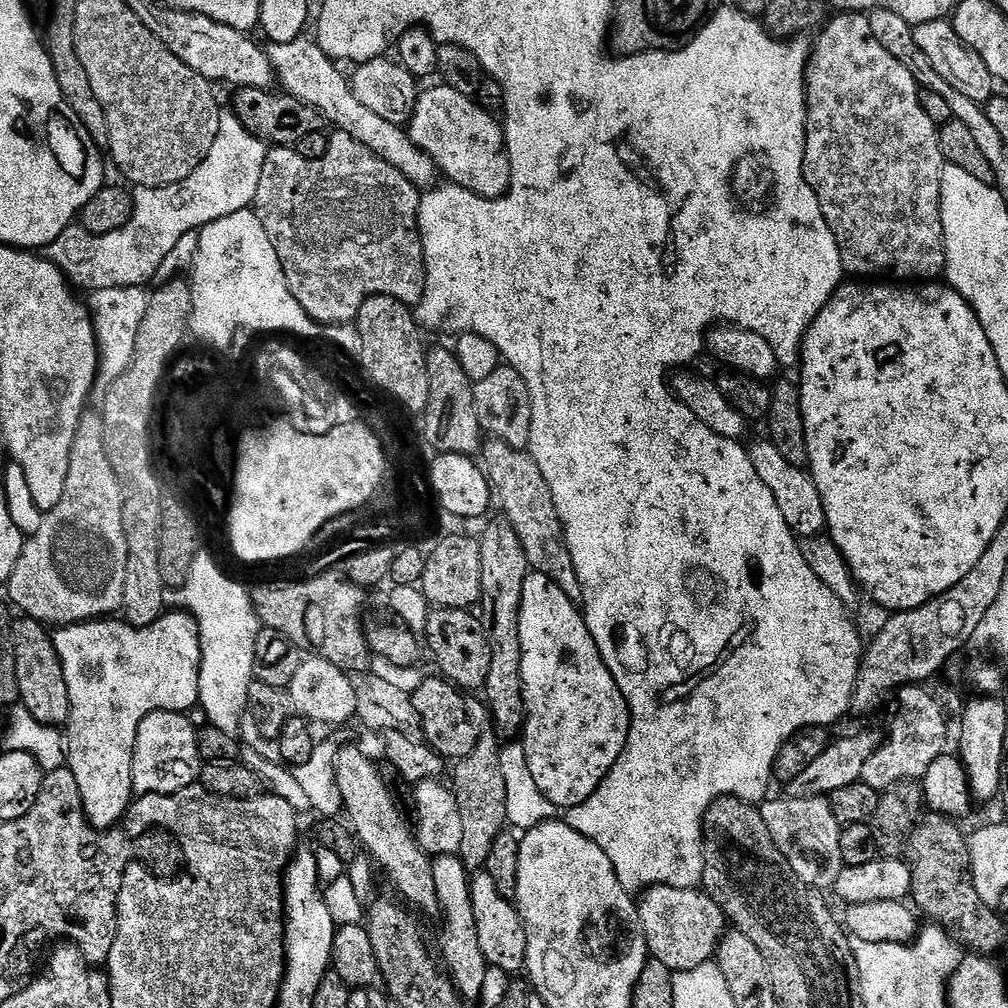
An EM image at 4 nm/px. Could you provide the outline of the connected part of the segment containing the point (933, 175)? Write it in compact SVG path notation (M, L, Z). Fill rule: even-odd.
M841 11L840 16L833 15L823 25L819 33L820 41L815 41L812 59L808 62L806 91L808 93L808 133L806 134L806 154L804 155L804 177L814 190L818 202L822 206L822 214L840 243L840 257L844 263L845 273L852 278L875 278L880 282L932 282L944 276L944 231L942 230L942 214L940 213L940 187L942 186L942 170L946 163L940 149L940 133L938 126L926 118L926 110L922 110L920 101L920 85L916 83L914 74L874 38L874 30L870 30L868 16L858 12Z

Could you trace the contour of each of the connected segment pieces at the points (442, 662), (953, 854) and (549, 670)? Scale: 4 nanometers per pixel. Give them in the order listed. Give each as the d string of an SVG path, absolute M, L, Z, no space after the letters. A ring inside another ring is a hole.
M433 607L428 613L428 621L423 630L426 648L436 659L439 675L461 690L468 688L483 689L490 670L488 635L484 632L479 615L462 608ZM428 636L428 640L427 640Z
M928 814L912 831L906 845L906 859L912 868L910 900L921 917L929 916L929 921L947 932L961 949L972 954L996 954L1004 944L1006 925L993 909L980 903L972 881L968 842L956 824L959 823L947 816Z
M532 572L522 586L522 606L518 626L522 646L522 694L526 719L522 733L526 761L538 789L557 809L567 810L586 802L608 776L626 746L632 715L614 674L606 666L590 630L586 626L577 601L562 594L550 578Z

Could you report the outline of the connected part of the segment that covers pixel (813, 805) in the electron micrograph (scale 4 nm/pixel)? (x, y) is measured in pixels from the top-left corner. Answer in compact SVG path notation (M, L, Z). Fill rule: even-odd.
M815 796L809 800L802 798L765 799L759 807L763 821L770 830L774 844L786 858L792 872L807 886L817 890L835 889L838 874L845 868L842 862L842 838L840 837L841 824L834 818L830 810L827 796Z

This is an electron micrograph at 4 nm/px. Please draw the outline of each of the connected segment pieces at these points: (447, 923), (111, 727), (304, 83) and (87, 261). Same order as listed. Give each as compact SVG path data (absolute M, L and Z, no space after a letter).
M459 855L437 856L432 860L432 866L440 903L439 915L444 916L444 933L440 936L441 953L439 952L443 967L452 977L452 985L465 1001L479 1001L489 963L478 942L478 922L474 920L474 906L471 902L470 870L460 861Z
M168 610L150 626L135 628L120 618L101 618L57 627L51 637L62 662L66 690L70 694L70 714L66 725L67 767L71 768L78 782L84 812L92 826L101 830L117 827L128 815L128 806L134 799L132 759L142 718L151 712L187 713L199 705L202 650L198 622L189 612Z
M299 38L292 42L282 42L281 44L269 43L266 51L272 69L276 71L276 80L281 84L283 91L288 95L298 98L303 104L309 104L317 108L324 115L325 121L333 129L350 134L362 146L374 150L378 158L390 162L394 170L402 170L411 184L416 185L421 190L427 190L437 183L438 169L436 163L430 158L430 154L423 152L418 145L413 142L407 131L401 125L394 122L386 122L386 118L373 114L358 98L354 98L349 77L343 76L336 67L337 61L330 59L321 50L315 39Z
M224 114L220 117L218 138L214 138L214 146L210 146L210 154L186 178L177 184L165 188L136 188L134 192L134 210L130 222L122 226L122 230L114 230L114 234L95 236L82 226L73 226L62 230L58 238L48 245L47 259L64 271L64 275L77 289L105 290L107 287L138 287L147 285L147 280L159 273L162 262L174 245L182 239L182 234L190 234L206 227L216 219L234 214L235 211L251 209L258 194L258 181L262 178L262 166L266 162L270 148L264 141L259 140L235 114Z

